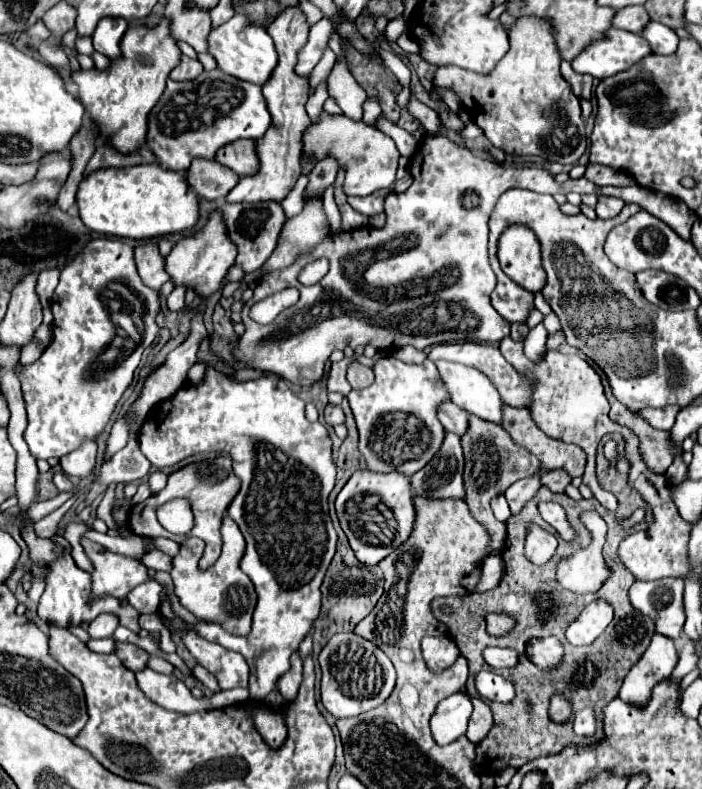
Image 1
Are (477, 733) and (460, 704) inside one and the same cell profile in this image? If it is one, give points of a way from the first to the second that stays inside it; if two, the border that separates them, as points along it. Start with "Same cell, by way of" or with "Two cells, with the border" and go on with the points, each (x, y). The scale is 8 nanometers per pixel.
Two cells, with the border (465, 735), (470, 720), (470, 715), (473, 713), (473, 703), (471, 698)

